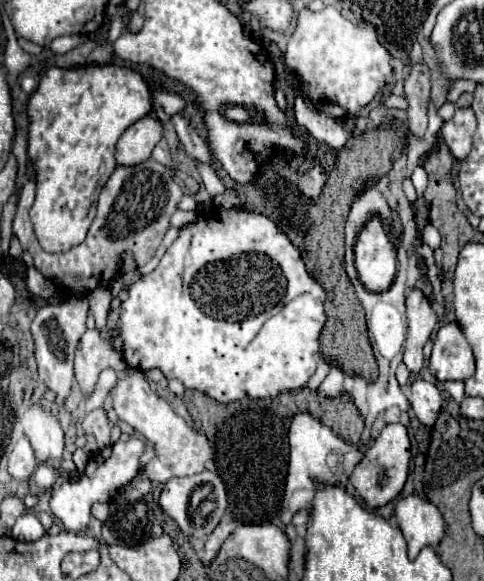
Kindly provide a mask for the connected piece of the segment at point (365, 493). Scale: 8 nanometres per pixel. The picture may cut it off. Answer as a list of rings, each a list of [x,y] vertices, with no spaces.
[[[400,423],[386,425],[378,435],[378,439],[374,441],[374,445],[364,453],[362,461],[352,471],[350,483],[370,509],[378,509],[390,503],[404,489],[408,467],[410,467],[410,439],[406,427]]]

